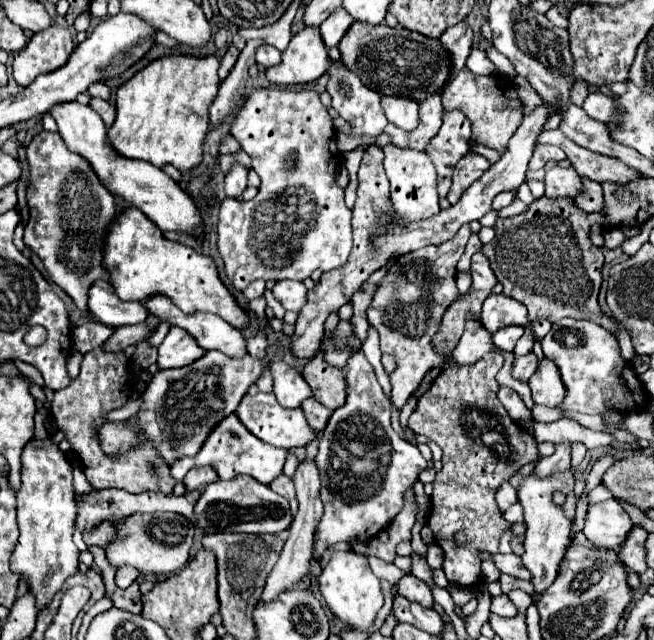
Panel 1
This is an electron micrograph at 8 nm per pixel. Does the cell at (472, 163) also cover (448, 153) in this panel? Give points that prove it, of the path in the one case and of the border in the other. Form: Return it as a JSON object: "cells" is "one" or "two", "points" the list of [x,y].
{"cells":"two","points":[[446,197],[451,188],[451,177],[452,172],[454,171],[454,166],[464,156],[466,156],[468,152],[471,152],[472,150]]}

